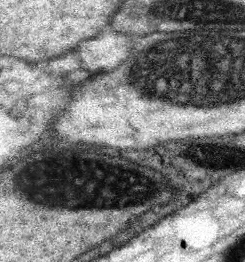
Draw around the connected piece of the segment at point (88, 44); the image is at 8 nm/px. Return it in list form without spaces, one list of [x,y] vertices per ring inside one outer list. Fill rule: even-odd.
[[[108,25],[97,37],[79,43],[73,51],[79,55],[83,69],[91,73],[110,72],[117,69],[127,57],[131,57],[136,39]]]

